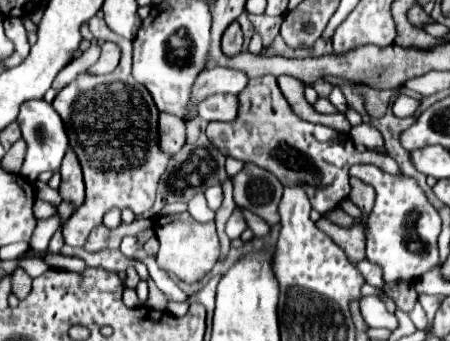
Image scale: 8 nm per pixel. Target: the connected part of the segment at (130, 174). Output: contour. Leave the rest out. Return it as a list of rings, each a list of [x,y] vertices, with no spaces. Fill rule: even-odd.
[[[98,16],[90,18],[88,26],[94,38],[116,42],[122,48],[122,60],[118,68],[106,76],[78,76],[64,86],[52,102],[66,124],[70,148],[80,160],[86,182],[84,204],[62,226],[64,240],[70,246],[84,246],[88,234],[94,226],[102,224],[102,216],[114,206],[132,208],[134,214],[148,212],[156,198],[158,180],[170,162],[170,156],[158,148],[158,110],[152,96],[130,74],[132,42],[112,34]]]

